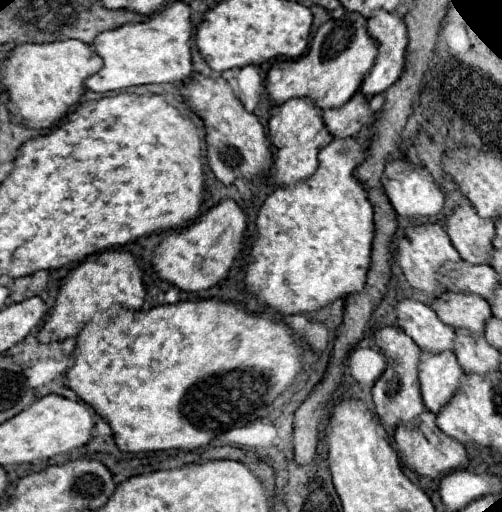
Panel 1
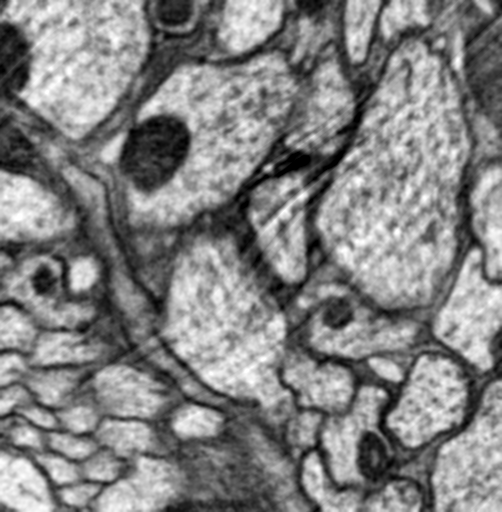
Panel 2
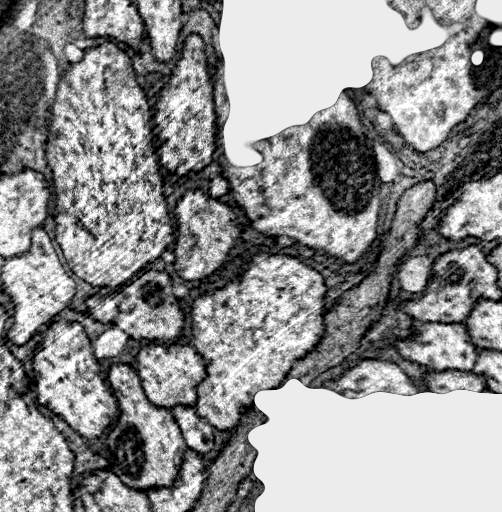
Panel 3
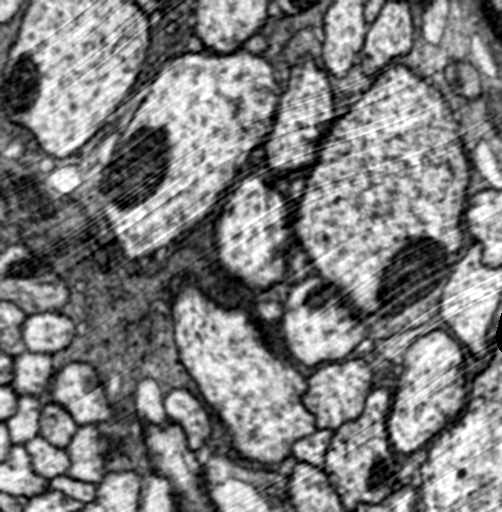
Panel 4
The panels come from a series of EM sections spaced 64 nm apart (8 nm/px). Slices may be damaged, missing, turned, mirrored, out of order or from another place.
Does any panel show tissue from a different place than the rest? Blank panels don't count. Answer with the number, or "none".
none

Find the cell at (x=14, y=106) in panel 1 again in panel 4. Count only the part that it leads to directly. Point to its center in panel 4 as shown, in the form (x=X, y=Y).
(x=499, y=218)

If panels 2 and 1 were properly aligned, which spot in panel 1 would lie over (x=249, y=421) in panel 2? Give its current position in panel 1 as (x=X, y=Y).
(x=376, y=162)

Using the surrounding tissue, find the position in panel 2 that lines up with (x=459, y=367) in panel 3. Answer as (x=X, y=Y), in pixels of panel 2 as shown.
(x=39, y=365)

